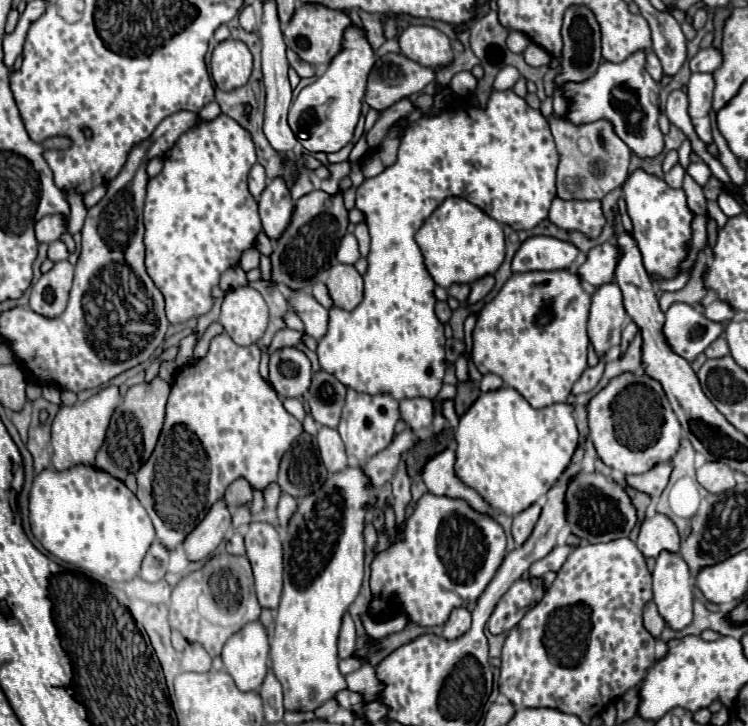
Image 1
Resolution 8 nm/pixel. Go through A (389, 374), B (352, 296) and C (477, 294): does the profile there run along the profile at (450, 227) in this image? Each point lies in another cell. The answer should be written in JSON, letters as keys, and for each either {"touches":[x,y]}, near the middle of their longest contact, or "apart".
{"A":{"touches":[432,213]},"B":"apart","C":{"touches":[480,277]}}

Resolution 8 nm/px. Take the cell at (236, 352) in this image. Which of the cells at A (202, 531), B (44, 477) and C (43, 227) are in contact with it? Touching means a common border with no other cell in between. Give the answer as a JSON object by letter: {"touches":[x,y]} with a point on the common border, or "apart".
{"A":{"touches":[200,521]},"B":{"touches":[147,513]},"C":"apart"}

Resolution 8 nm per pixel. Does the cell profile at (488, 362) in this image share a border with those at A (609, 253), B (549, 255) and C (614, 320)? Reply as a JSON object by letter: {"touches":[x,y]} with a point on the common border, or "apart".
{"A":{"touches":[582,279]},"B":{"touches":[541,270]},"C":{"touches":[588,317]}}

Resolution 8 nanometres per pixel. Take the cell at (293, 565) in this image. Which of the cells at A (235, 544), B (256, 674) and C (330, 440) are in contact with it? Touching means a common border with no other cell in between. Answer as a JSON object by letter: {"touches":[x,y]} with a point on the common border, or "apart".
{"A":"apart","B":{"touches":[269,650]},"C":{"touches":[340,470]}}

